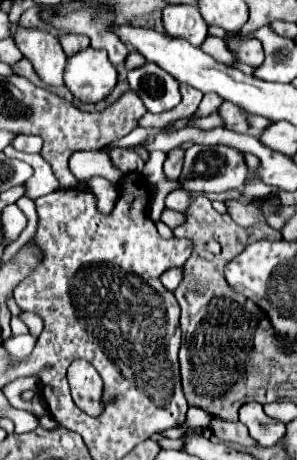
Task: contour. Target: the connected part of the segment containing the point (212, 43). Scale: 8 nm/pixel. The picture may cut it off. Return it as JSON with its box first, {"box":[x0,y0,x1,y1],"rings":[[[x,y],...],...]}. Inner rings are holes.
{"box":[202,37,238,65],"rings":[[[208,37],[204,43],[202,43],[202,49],[206,53],[210,53],[212,57],[216,57],[220,63],[226,63],[226,65],[234,65],[238,63],[236,55],[226,47],[226,43],[222,39],[216,39],[216,37]]]}

